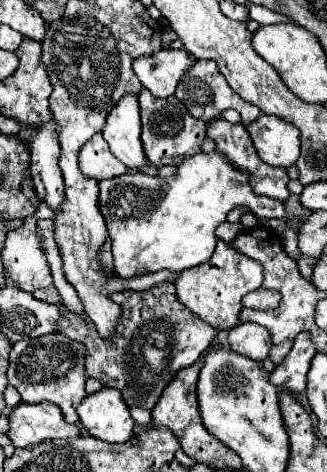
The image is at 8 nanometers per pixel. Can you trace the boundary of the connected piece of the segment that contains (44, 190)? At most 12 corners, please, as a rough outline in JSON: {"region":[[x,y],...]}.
{"region":[[55,120],[31,136],[33,186],[55,212],[63,176]]}

